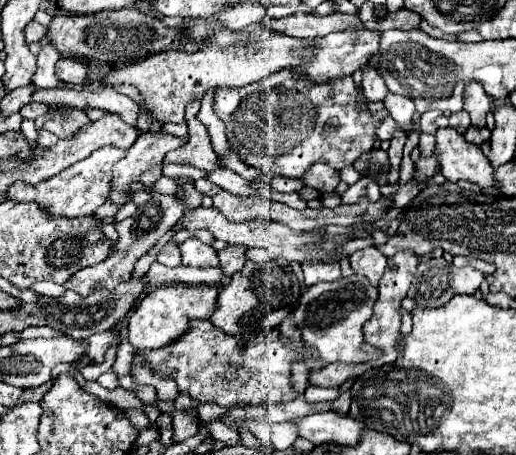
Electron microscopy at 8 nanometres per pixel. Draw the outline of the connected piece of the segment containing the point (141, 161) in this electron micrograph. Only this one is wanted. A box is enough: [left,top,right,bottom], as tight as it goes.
[109,131,185,205]

